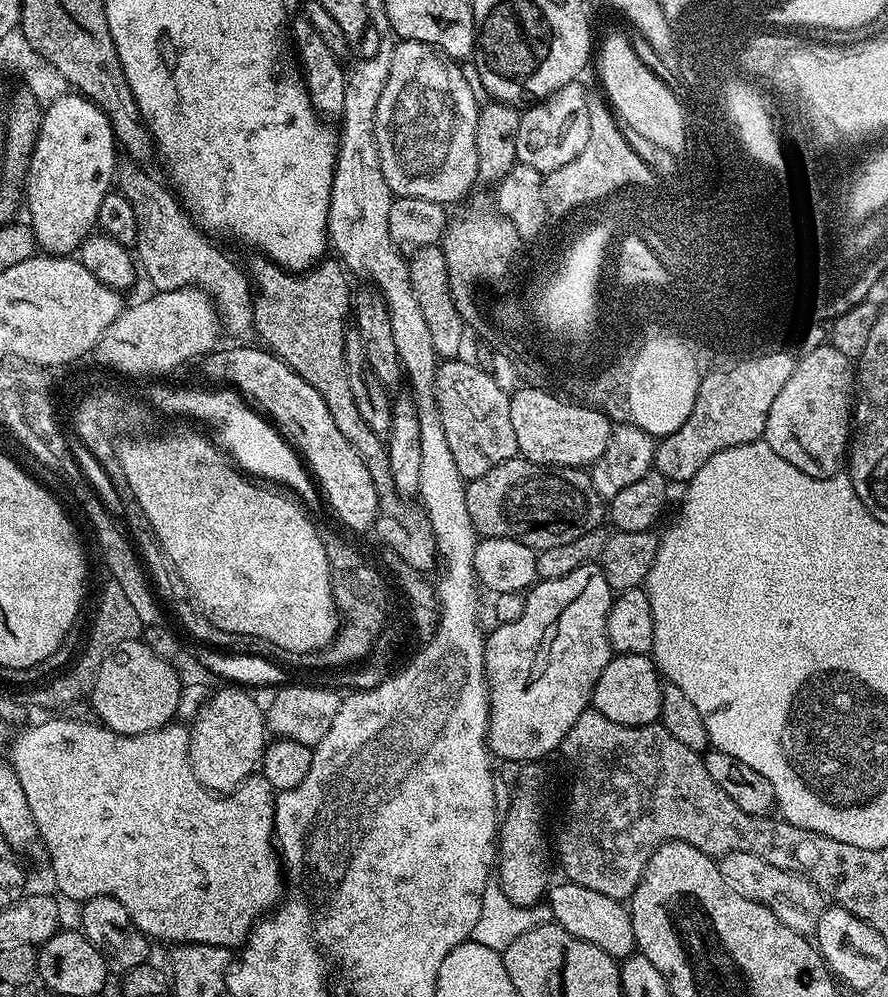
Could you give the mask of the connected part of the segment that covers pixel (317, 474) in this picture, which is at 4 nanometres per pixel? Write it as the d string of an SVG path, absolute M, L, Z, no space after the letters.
M221 347L209 352L202 360L204 376L208 379L205 381L231 386L275 425L310 469L329 509L338 511L355 529L375 524L380 499L374 478L370 478L370 470L366 470L366 462L362 462L354 446L350 446L348 439L338 431L330 406L326 406L322 394L318 394L318 390L314 390L314 386L310 386L310 382L299 376L286 361L267 347L259 347Z

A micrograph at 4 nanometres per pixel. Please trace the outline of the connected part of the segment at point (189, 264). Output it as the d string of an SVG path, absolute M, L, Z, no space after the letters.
M136 162L121 163L114 176L119 192L134 206L138 218L138 234L134 241L134 256L139 267L148 275L156 292L169 292L193 286L212 297L223 327L232 332L244 332L253 327L252 301L254 289L245 269L240 268L220 248L211 244L209 237L197 228L184 211L181 201L167 183L159 184Z

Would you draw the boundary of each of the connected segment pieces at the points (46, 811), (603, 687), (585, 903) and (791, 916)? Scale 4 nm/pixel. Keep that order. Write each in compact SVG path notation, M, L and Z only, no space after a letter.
M44 720L41 724L32 724L22 729L12 740L10 761L18 774L18 782L22 782L22 790L26 790L26 802L30 802L30 814L34 814L34 822L38 822L46 856L52 859L52 876L56 879L57 888L55 891L61 897L64 895L66 899L75 902L99 896L118 898L118 902L126 906L130 918L134 918L138 930L142 930L153 941L172 940L176 944L218 946L220 938L222 942L243 945L252 925L265 914L271 913L282 899L282 861L274 847L276 796L270 782L263 774L253 774L247 776L231 794L213 794L198 782L188 760L189 729L183 723L173 722L153 732L127 736L89 720Z
M621 652L613 655L606 670L598 674L598 682L592 691L591 707L598 714L610 718L610 722L618 722L622 726L646 726L659 721L663 693L662 677L651 655Z
M553 883L546 893L546 903L555 923L574 934L574 938L582 938L598 946L598 950L606 950L613 958L627 958L637 951L632 913L621 901L606 898L606 894L598 894L598 890L586 890L586 886L563 883Z
M734 851L719 859L720 873L738 894L766 906L783 925L801 936L815 935L818 920L826 907L823 892L816 884L796 872L782 870L754 854Z

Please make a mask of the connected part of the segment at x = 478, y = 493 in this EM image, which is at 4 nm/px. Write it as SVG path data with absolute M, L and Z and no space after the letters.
M523 458L502 462L494 466L494 470L486 470L486 474L467 481L466 510L470 510L472 525L481 537L514 538L537 550L562 546L562 542L574 542L574 538L590 534L590 530L601 527L606 520L606 500L598 494L591 475L585 469L535 464Z

